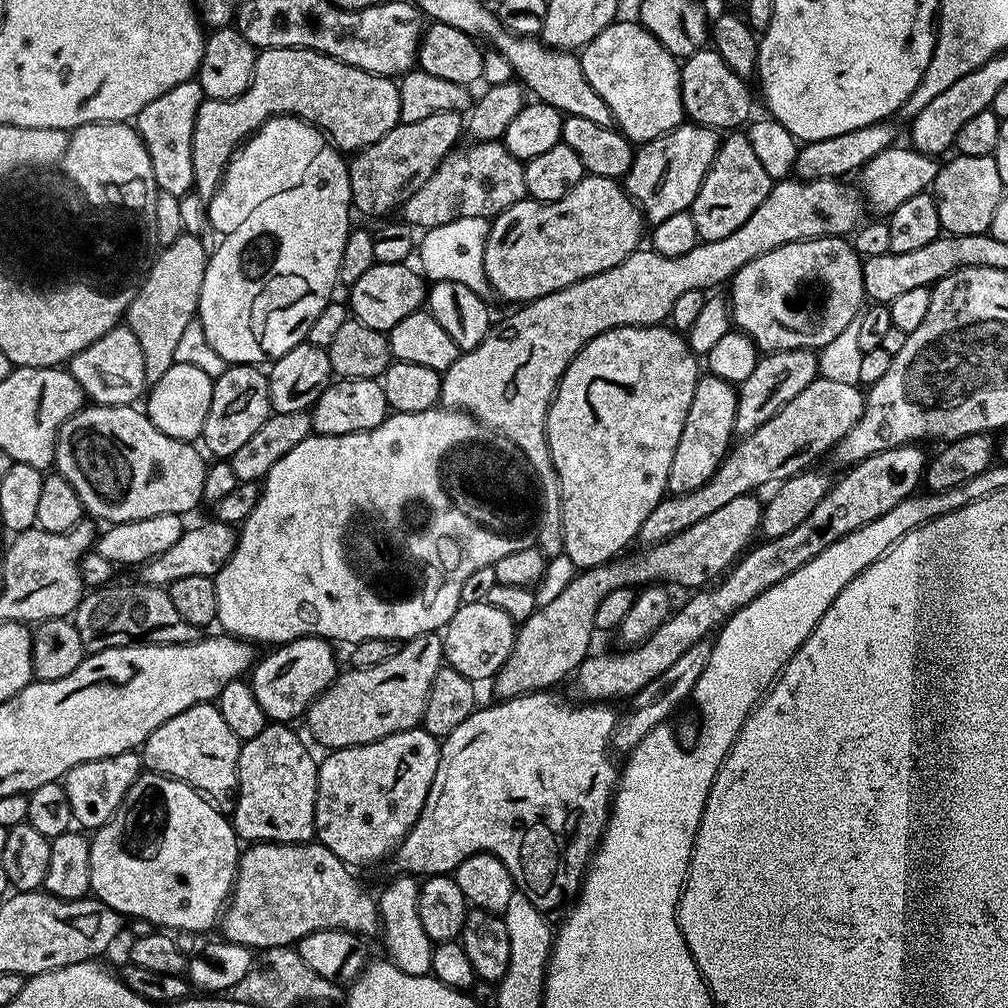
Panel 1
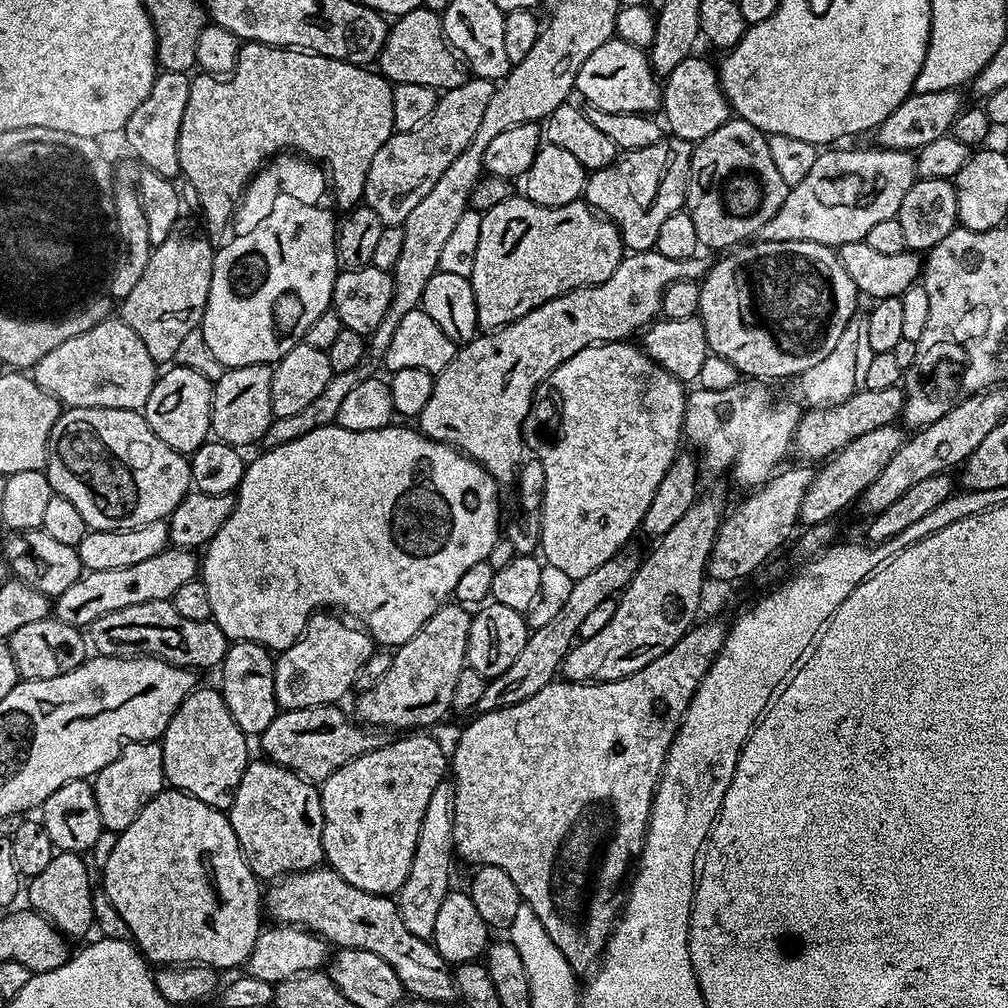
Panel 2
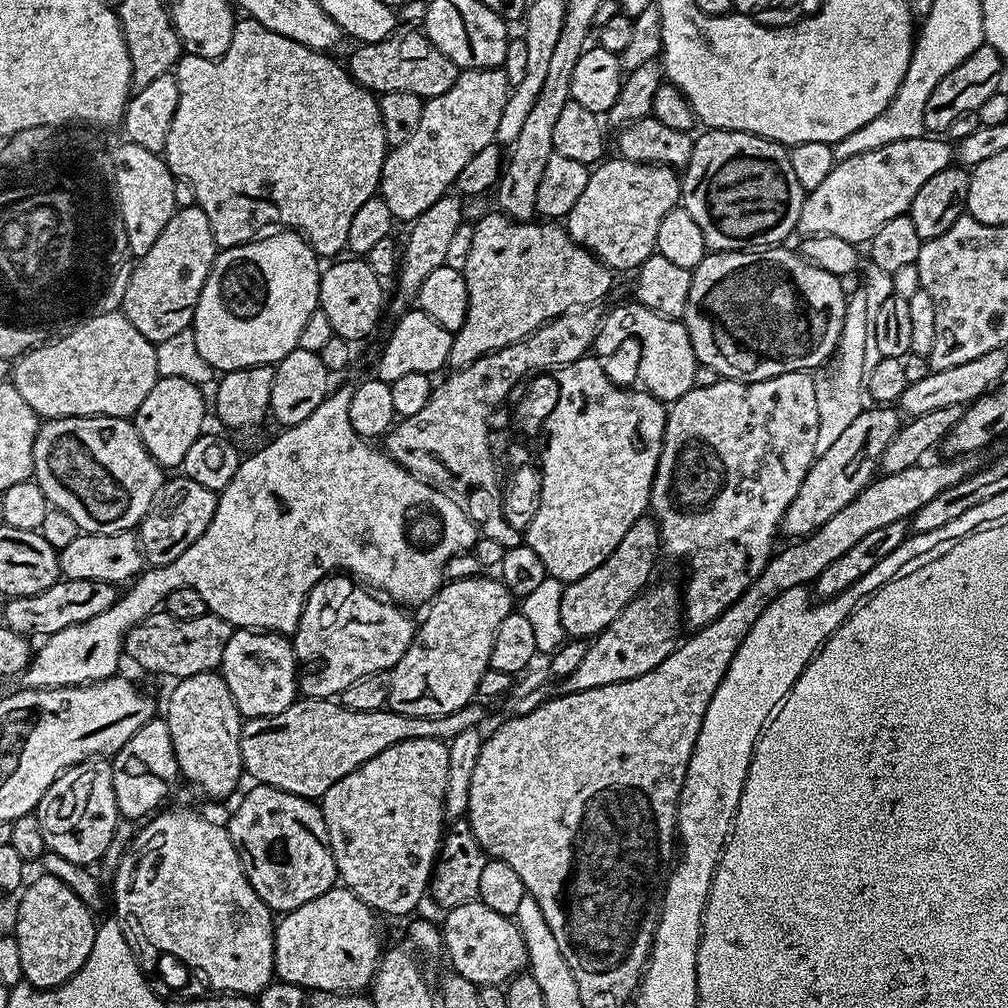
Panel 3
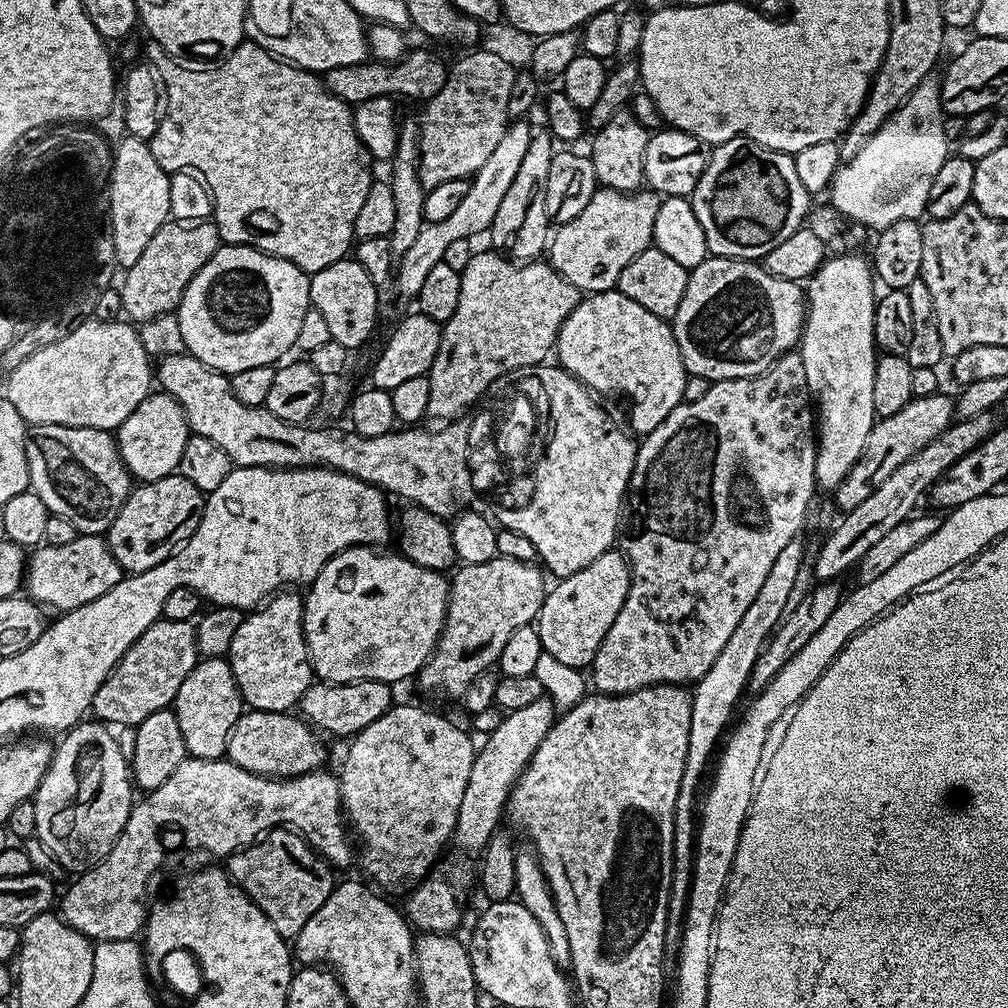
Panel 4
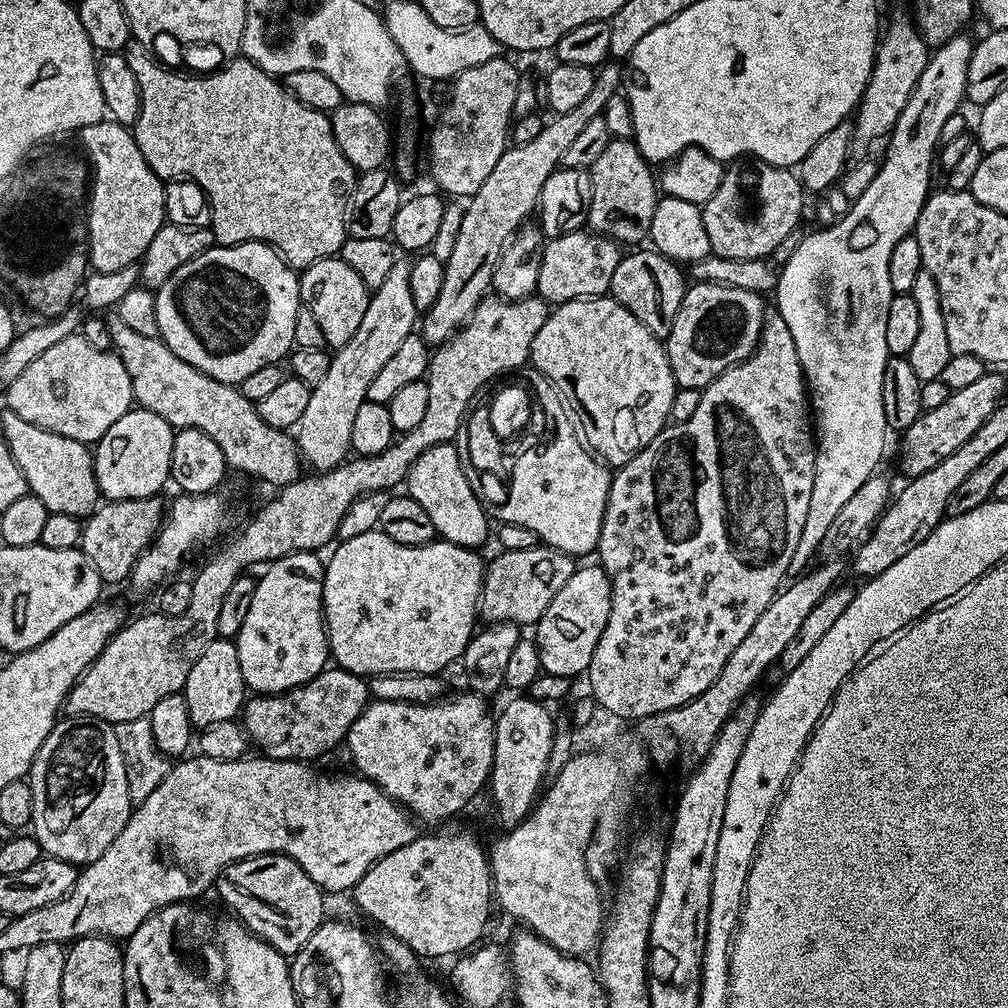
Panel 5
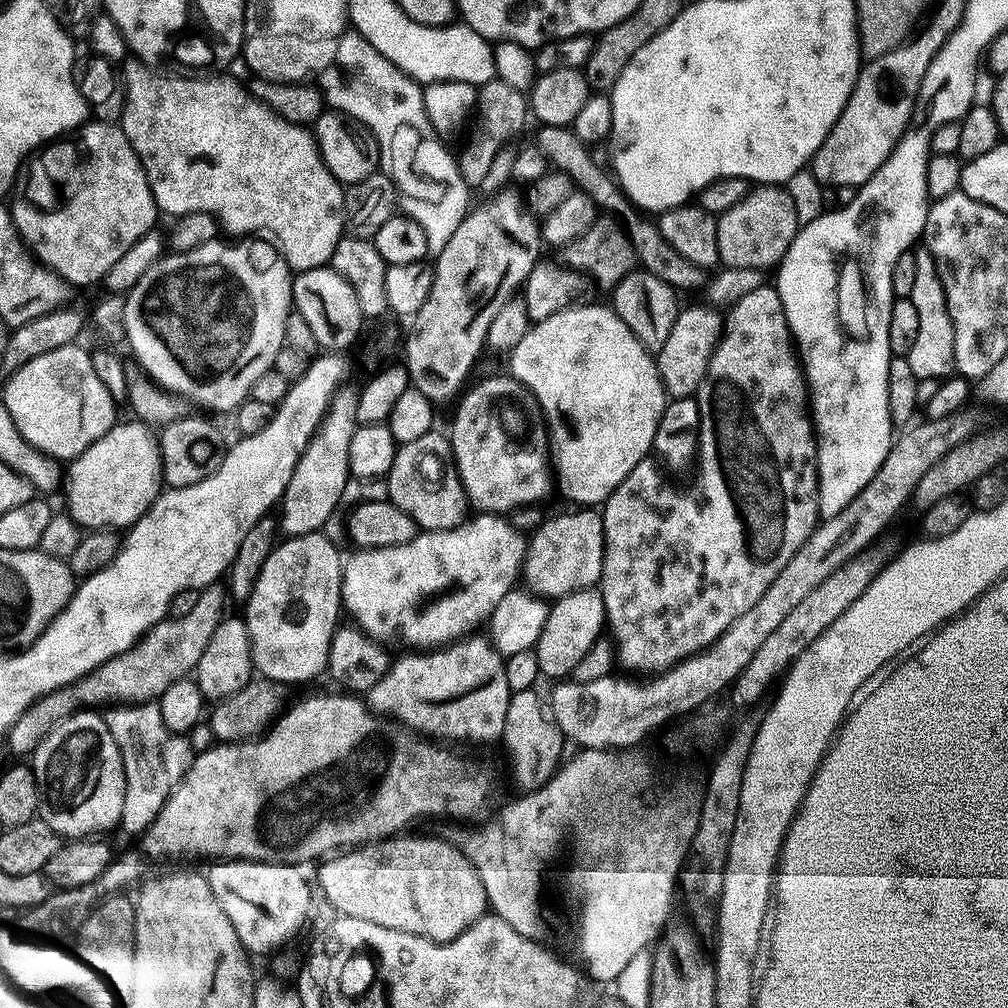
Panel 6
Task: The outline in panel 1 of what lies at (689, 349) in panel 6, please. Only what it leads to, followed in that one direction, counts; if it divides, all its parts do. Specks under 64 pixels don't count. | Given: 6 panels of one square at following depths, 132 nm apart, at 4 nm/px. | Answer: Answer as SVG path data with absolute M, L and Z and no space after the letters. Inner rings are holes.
M818 236L814 240L799 240L783 244L736 271L730 281L730 316L735 327L751 337L764 354L800 348L821 350L845 329L846 324L865 303L861 257L847 239L838 236Z

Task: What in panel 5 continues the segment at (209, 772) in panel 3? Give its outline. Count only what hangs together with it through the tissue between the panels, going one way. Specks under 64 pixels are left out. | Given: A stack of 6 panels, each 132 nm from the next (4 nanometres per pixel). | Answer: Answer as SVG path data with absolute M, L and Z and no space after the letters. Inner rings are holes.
M217 638L210 642L210 646L206 646L206 650L202 650L202 658L194 662L194 670L190 670L190 678L186 678L182 695L186 710L190 710L190 722L197 729L203 730L215 723L236 720L241 715L246 703L246 689L242 666L238 666L238 650L231 639Z

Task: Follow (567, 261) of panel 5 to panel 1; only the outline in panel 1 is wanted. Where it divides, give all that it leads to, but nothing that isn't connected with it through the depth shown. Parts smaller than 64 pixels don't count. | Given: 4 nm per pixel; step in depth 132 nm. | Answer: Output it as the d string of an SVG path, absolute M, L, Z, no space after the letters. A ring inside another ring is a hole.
M691 122L681 123L679 128L667 132L658 140L647 141L645 148L648 149L644 152L644 164L637 163L634 168L636 180L632 174L628 174L623 177L622 184L628 190L632 190L637 184L648 192L656 192L656 196L644 196L638 200L649 225L655 226L658 222L670 218L670 214L691 209L694 198L714 162L720 141L721 137L713 129Z

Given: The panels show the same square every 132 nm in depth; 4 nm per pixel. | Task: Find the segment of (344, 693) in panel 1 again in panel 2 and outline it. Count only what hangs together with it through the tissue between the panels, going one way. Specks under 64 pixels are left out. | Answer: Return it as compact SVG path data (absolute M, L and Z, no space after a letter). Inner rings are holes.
M455 602L442 605L430 622L426 622L426 626L414 634L414 638L395 649L390 670L386 670L378 686L355 697L355 719L361 725L379 730L424 730L427 724L449 715L458 678L466 666L466 642L470 638L471 621L467 607Z

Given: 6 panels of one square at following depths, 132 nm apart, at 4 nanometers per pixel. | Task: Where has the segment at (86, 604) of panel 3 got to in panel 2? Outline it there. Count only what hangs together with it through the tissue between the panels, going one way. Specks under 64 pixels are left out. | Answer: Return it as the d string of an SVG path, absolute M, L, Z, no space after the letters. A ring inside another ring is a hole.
M169 546L162 549L154 558L145 558L135 566L122 566L115 570L85 571L54 600L54 616L72 627L83 629L90 626L102 614L114 610L126 610L126 606L138 606L138 602L171 600L172 596L185 582L197 579L202 564L197 553L191 548Z

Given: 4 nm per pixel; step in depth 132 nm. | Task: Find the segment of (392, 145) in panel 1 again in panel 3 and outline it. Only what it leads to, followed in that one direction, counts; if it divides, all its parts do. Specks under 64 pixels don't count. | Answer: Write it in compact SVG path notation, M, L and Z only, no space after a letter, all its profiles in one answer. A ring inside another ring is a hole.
M503 67L463 69L446 94L425 99L417 132L384 157L378 194L390 206L393 221L417 220L438 198L449 195L466 162L494 143L509 91Z

